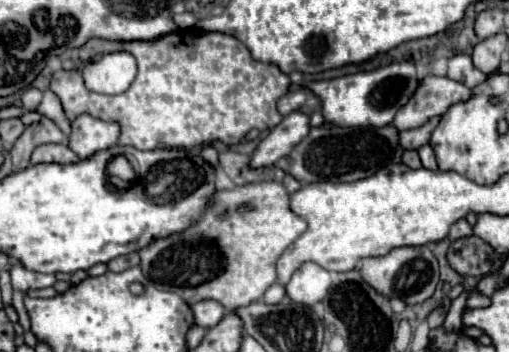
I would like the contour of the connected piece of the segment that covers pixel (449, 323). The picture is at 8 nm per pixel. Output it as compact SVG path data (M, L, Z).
M463 292L459 298L451 300L451 306L447 310L447 318L443 322L443 328L447 332L451 332L451 330L459 332L461 330L461 324L463 324L461 322L461 314L463 314L463 308L465 308L465 298L467 298L467 292Z

